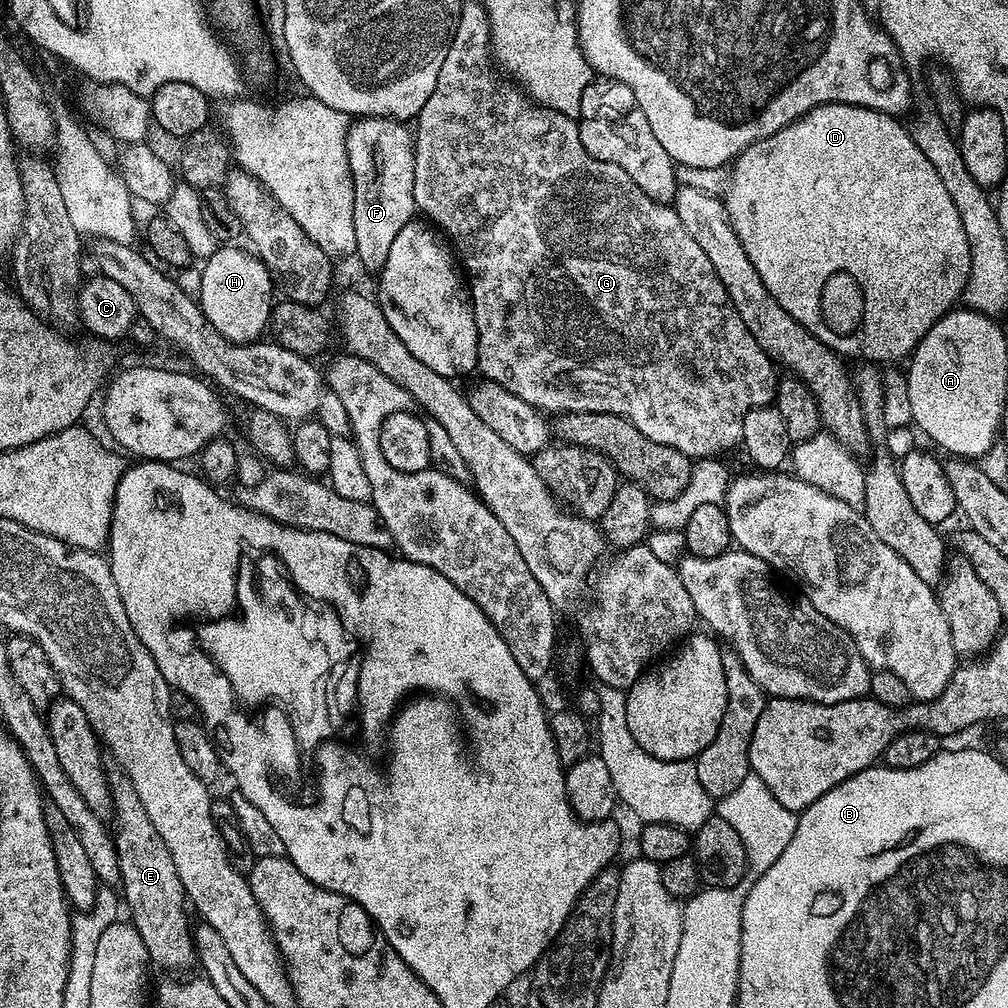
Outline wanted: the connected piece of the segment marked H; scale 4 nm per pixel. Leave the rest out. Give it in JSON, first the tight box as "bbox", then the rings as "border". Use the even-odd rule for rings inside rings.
{"bbox":[198,246,274,344],"border":[[[220,246],[210,259],[203,261],[200,272],[200,296],[198,303],[204,312],[204,318],[208,324],[222,334],[223,338],[234,344],[250,344],[259,341],[265,334],[270,324],[270,317],[274,307],[272,292],[274,293],[274,281],[268,267],[260,261],[260,257],[251,251],[243,252],[236,246]]]}

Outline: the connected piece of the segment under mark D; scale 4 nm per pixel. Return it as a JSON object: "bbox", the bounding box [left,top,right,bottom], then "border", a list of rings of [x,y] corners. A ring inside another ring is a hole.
{"bbox":[723,104,970,366],"border":[[[820,104],[794,123],[786,125],[778,134],[770,138],[755,140],[745,152],[741,152],[731,165],[732,187],[723,197],[728,210],[728,220],[746,250],[758,278],[762,278],[766,290],[810,334],[819,338],[827,348],[841,357],[857,356],[857,361],[871,362],[877,366],[888,366],[891,360],[903,361],[911,357],[912,351],[922,342],[922,338],[945,314],[957,307],[970,277],[970,249],[962,219],[950,198],[934,166],[926,155],[915,145],[911,131],[900,125],[901,121],[885,112],[870,110],[853,104]]]}

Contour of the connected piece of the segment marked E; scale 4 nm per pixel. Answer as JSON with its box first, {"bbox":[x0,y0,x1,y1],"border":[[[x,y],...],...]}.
{"bbox":[107,766,197,968],"border":[[[112,766],[107,769],[108,773],[108,795],[112,798],[111,811],[116,812],[116,828],[114,824],[114,839],[116,842],[116,853],[120,859],[120,884],[122,889],[124,888],[124,900],[128,903],[128,912],[132,917],[130,917],[130,923],[133,928],[138,930],[138,934],[142,938],[142,942],[146,946],[148,951],[149,961],[153,965],[156,964],[160,968],[188,968],[191,964],[195,965],[197,963],[196,958],[196,946],[194,943],[193,933],[190,931],[190,924],[188,928],[188,916],[184,913],[184,908],[186,909],[186,897],[184,894],[184,887],[182,882],[178,878],[178,870],[174,870],[174,858],[170,858],[170,850],[166,850],[166,842],[162,842],[162,834],[158,834],[158,830],[154,826],[154,822],[150,822],[150,814],[146,814],[146,806],[142,806],[142,798],[138,798],[138,790],[134,790],[134,786],[130,782],[130,778],[126,773],[124,773],[119,766]]]}

